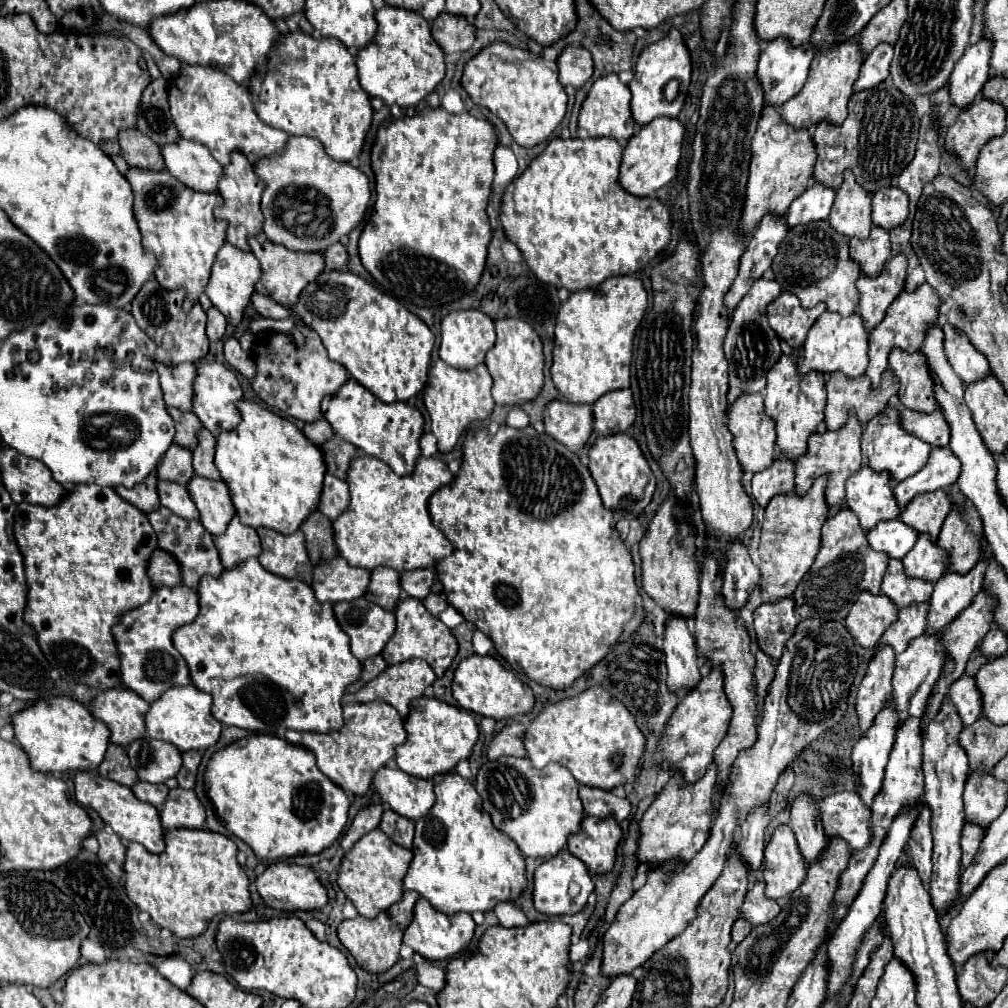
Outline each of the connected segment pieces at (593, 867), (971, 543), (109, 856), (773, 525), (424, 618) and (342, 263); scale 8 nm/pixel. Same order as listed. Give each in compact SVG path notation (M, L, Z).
M590 818L582 820L580 830L568 838L568 852L580 858L590 874L604 874L614 868L616 846L622 838L622 830L614 818Z
M974 508L966 510L966 522L962 522L962 518L958 518L958 510L952 510L948 514L948 518L942 524L936 544L938 544L938 548L944 548L948 554L948 570L950 572L966 574L968 570L972 570L976 566L976 562L980 560L978 538L982 538L982 520L978 518L978 514L974 514Z
M104 826L102 830L94 832L94 836L98 838L98 858L102 862L118 862L119 865L123 866L126 854L126 847L123 845L121 840L116 840L118 836L110 830L110 826Z
M818 478L812 488L804 496L786 494L774 496L764 510L764 522L760 532L760 590L770 596L770 604L778 602L780 598L792 596L798 582L814 562L814 554L818 554L820 542L820 528L828 516L828 506L824 500L824 484L826 478Z
M402 596L398 600L394 614L396 614L396 632L382 650L384 660L388 664L400 664L410 658L422 658L432 666L436 676L442 676L446 668L452 664L452 658L456 656L456 650L458 650L456 638L452 636L450 628L442 624L436 616L432 616L420 600L410 598L410 596Z
M332 244L326 250L322 250L322 256L326 260L328 270L346 270L346 248L342 244Z

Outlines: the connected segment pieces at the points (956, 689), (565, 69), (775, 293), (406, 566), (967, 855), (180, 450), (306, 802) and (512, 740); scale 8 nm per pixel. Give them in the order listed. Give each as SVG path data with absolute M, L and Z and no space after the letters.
M962 676L948 688L948 698L954 702L958 716L962 718L964 726L970 726L978 720L982 706L978 698L978 690L974 690L974 678Z
M566 46L558 56L556 64L558 64L558 78L562 86L572 84L574 88L580 88L584 86L584 82L590 80L594 72L592 56L582 46Z
M758 278L748 290L748 294L742 298L742 302L736 306L730 318L730 326L724 340L724 356L728 360L728 380L730 380L728 396L726 396L728 402L734 402L734 398L746 392L754 392L756 390L756 386L752 386L754 382L766 382L768 370L782 356L780 338L774 334L774 330L770 330L766 322L766 306L768 302L778 298L780 292L782 292L782 286L778 286L776 280Z
M358 454L350 460L348 488L350 504L332 522L334 544L338 554L350 566L376 568L388 566L398 572L416 570L436 564L452 552L448 538L432 524L428 514L428 498L440 488L450 484L452 472L440 458L420 456L410 476L398 476L374 456Z
M966 824L962 830L962 838L960 838L960 848L962 848L962 868L970 866L970 862L974 860L974 854L980 848L984 830L982 828L974 828L974 824Z
M172 444L166 454L162 456L162 460L156 466L156 474L162 480L170 480L170 482L178 482L184 486L186 480L190 480L194 476L194 468L190 462L190 450L178 444Z
M252 734L218 750L206 764L204 788L216 808L218 818L234 836L246 842L262 860L294 858L298 854L318 854L328 848L344 830L350 800L342 788L314 766L314 754L306 748L268 734Z
M520 722L506 724L490 742L488 746L488 760L496 760L500 756L526 756L526 750L522 746L522 732L524 726Z

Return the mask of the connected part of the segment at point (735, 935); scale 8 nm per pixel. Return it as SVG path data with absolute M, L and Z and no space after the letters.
M738 918L734 922L734 926L732 926L732 942L734 944L740 944L750 934L750 930L752 930L752 924L746 922L744 918Z

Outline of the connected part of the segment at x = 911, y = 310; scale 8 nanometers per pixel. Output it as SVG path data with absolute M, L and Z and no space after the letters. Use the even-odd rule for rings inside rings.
M922 284L920 288L916 288L914 292L902 292L886 310L884 320L870 332L870 340L868 340L868 378L872 382L872 386L876 388L880 384L880 376L886 370L886 358L890 354L892 348L900 348L908 354L918 352L922 346L922 338L926 338L926 328L938 318L938 294L934 294L934 288L930 284Z

